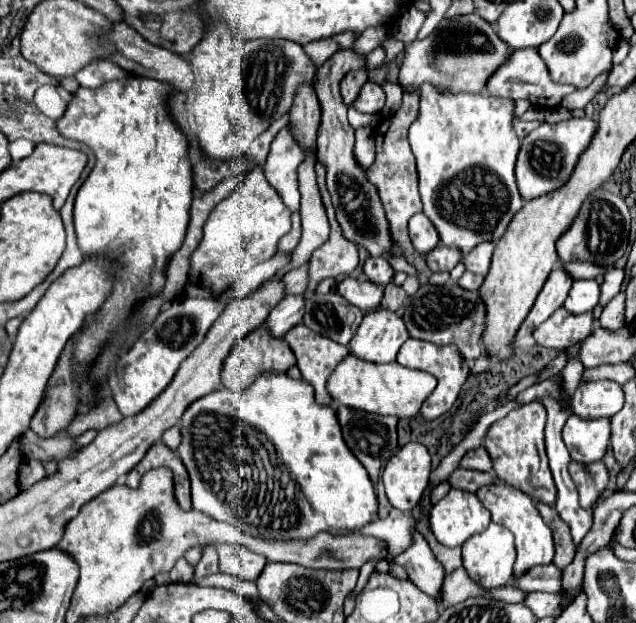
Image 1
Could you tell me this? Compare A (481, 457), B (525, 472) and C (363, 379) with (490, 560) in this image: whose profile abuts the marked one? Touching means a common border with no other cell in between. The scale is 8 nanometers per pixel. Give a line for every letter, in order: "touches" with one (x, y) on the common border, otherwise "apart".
A: apart
B: apart
C: apart

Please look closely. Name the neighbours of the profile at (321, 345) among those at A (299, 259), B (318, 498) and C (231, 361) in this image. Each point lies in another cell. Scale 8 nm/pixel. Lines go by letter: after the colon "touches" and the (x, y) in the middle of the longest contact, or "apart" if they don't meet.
A: apart
B: touches (314, 392)
C: touches (291, 349)

